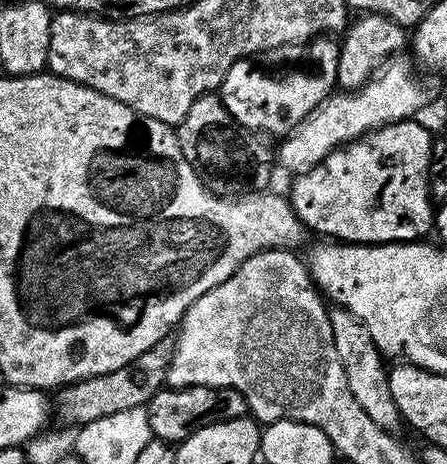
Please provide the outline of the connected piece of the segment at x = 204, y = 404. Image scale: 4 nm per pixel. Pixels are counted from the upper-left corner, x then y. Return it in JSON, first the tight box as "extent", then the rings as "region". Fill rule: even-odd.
{"extent":[146,386,248,446],"region":[[[164,386],[146,406],[152,437],[166,444],[178,446],[202,427],[213,426],[227,419],[241,419],[248,415],[247,399],[232,388],[169,388]]]}

